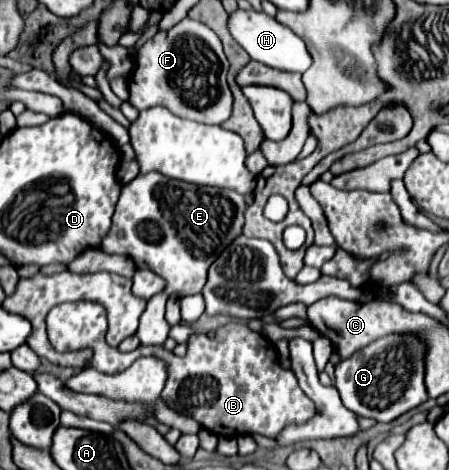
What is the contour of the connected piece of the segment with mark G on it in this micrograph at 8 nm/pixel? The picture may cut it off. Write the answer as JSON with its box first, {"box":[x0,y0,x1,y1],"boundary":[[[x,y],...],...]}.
{"box":[335,335,427,423],"boundary":[[[391,335],[373,341],[347,361],[335,367],[335,387],[347,409],[361,417],[371,417],[381,423],[391,423],[399,415],[425,403],[427,391],[423,385],[423,353],[425,345],[411,335]]]}

